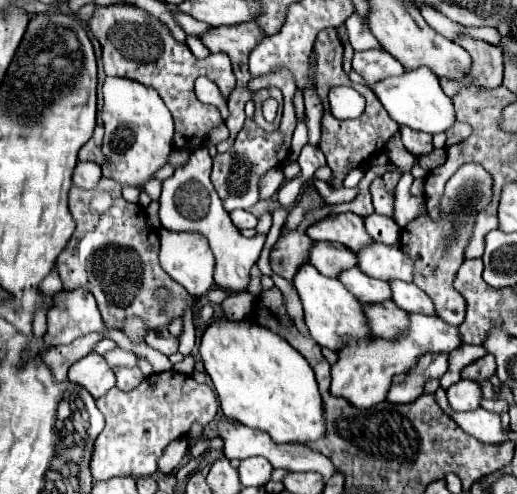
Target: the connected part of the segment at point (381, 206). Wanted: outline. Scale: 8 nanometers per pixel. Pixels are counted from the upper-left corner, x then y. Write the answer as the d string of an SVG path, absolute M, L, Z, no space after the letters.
M376 178L376 180L370 184L370 194L372 194L374 210L376 210L378 214L386 214L386 216L392 216L392 214L394 214L394 196L390 196L390 194L386 192L382 178Z

